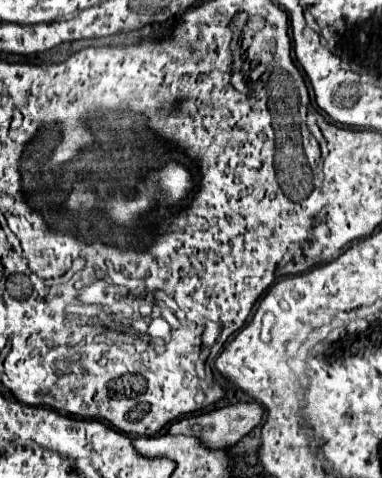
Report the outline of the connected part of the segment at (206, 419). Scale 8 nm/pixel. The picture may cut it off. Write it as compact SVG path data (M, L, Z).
M238 402L226 408L218 408L200 416L190 416L176 420L170 426L170 434L184 434L184 436L198 436L206 446L210 448L224 448L224 446L234 446L240 442L248 432L252 432L264 418L264 406L258 402Z

